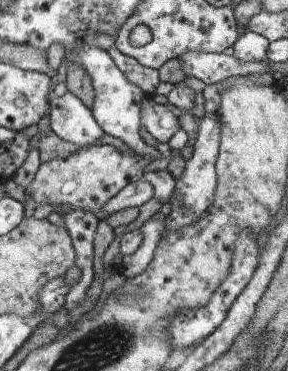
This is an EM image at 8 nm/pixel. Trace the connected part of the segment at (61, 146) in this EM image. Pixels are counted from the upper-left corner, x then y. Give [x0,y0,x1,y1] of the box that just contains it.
[36,116,82,162]

